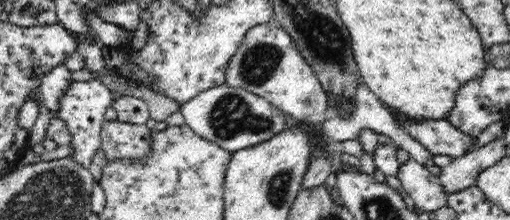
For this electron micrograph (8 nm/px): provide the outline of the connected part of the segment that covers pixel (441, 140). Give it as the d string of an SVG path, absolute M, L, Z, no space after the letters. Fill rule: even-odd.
M387 108L401 129L431 154L460 157L467 154L475 142L475 137L459 131L445 119L409 119Z

